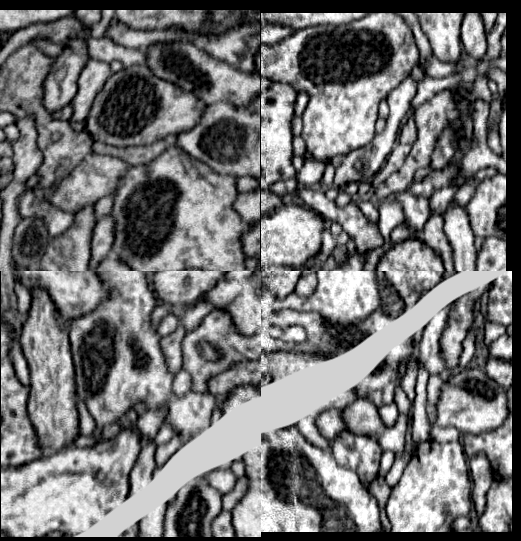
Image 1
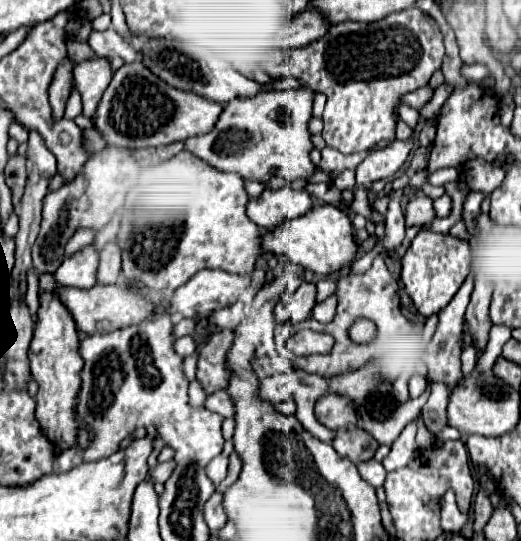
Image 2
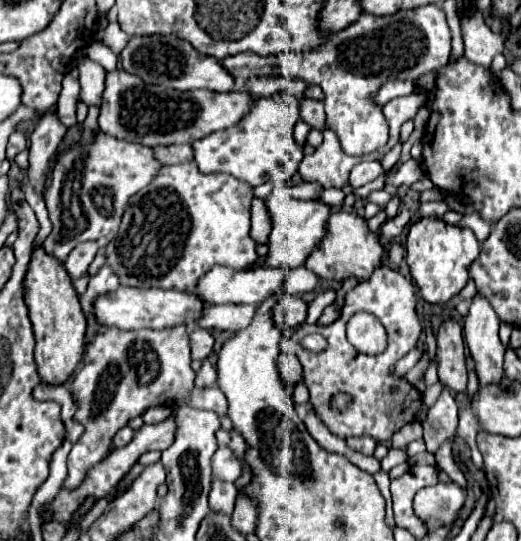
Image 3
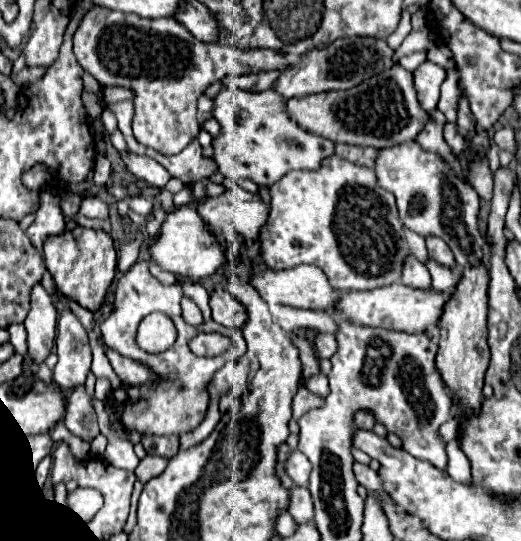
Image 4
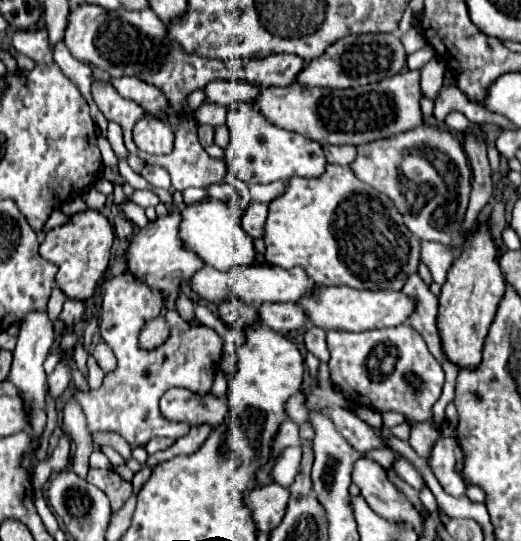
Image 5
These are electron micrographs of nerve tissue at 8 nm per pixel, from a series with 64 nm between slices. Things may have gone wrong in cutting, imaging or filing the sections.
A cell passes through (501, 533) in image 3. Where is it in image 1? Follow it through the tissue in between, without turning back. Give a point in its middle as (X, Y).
(503, 501)

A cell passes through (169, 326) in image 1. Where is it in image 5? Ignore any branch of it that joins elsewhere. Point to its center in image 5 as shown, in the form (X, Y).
(314, 338)

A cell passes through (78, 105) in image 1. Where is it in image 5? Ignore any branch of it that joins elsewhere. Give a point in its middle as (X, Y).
(431, 75)

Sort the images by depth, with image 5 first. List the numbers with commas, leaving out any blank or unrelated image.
5, 3, 4, 2, 1

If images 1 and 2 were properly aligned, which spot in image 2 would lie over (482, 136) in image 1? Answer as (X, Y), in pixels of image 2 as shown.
(506, 136)

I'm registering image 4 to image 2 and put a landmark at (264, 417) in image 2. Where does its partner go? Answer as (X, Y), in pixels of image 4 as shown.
(256, 417)

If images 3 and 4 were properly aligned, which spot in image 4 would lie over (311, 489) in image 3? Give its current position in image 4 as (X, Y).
(209, 489)

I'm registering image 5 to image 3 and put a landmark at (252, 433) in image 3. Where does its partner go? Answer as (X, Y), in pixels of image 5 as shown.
(268, 433)

